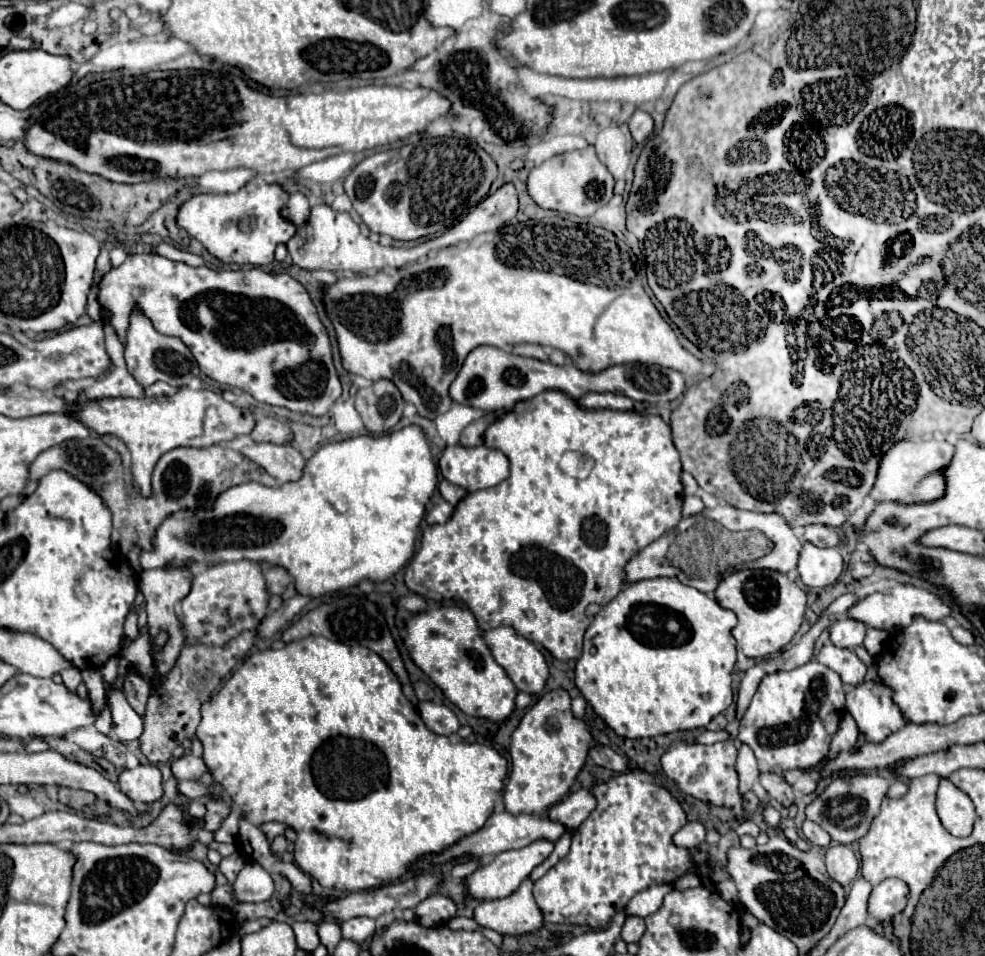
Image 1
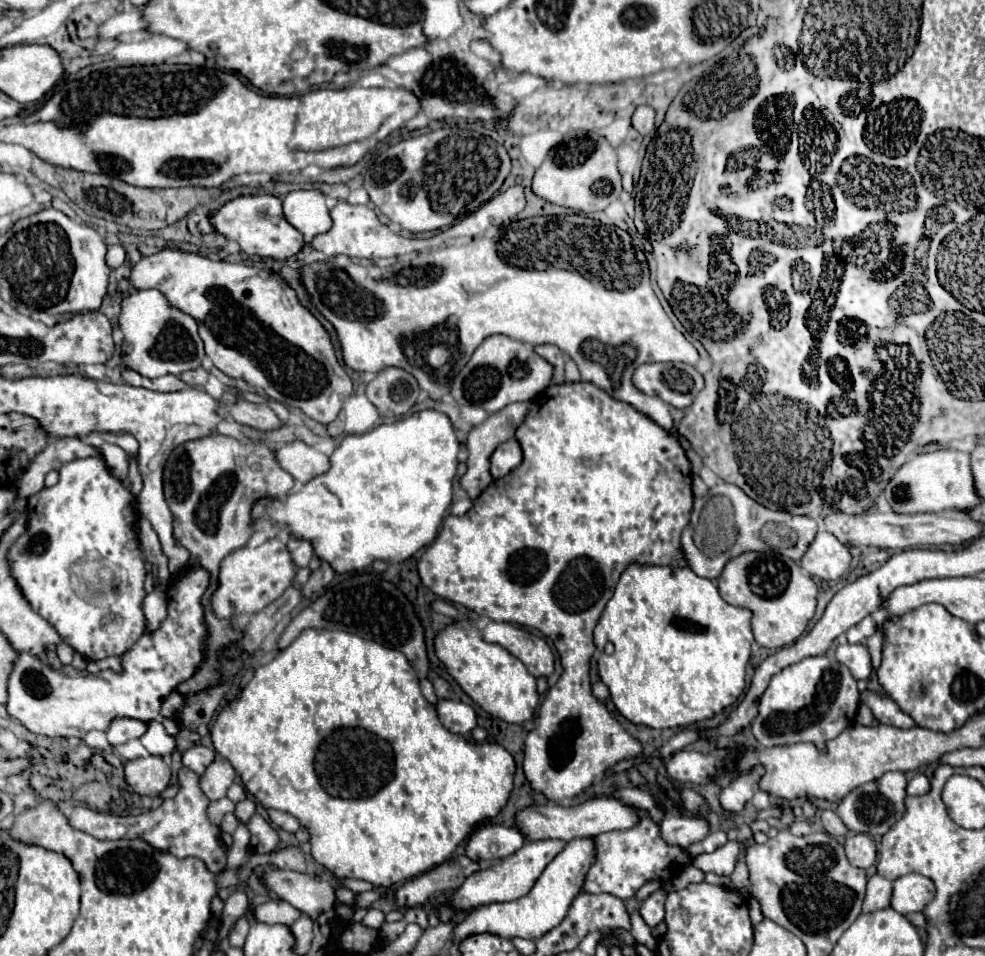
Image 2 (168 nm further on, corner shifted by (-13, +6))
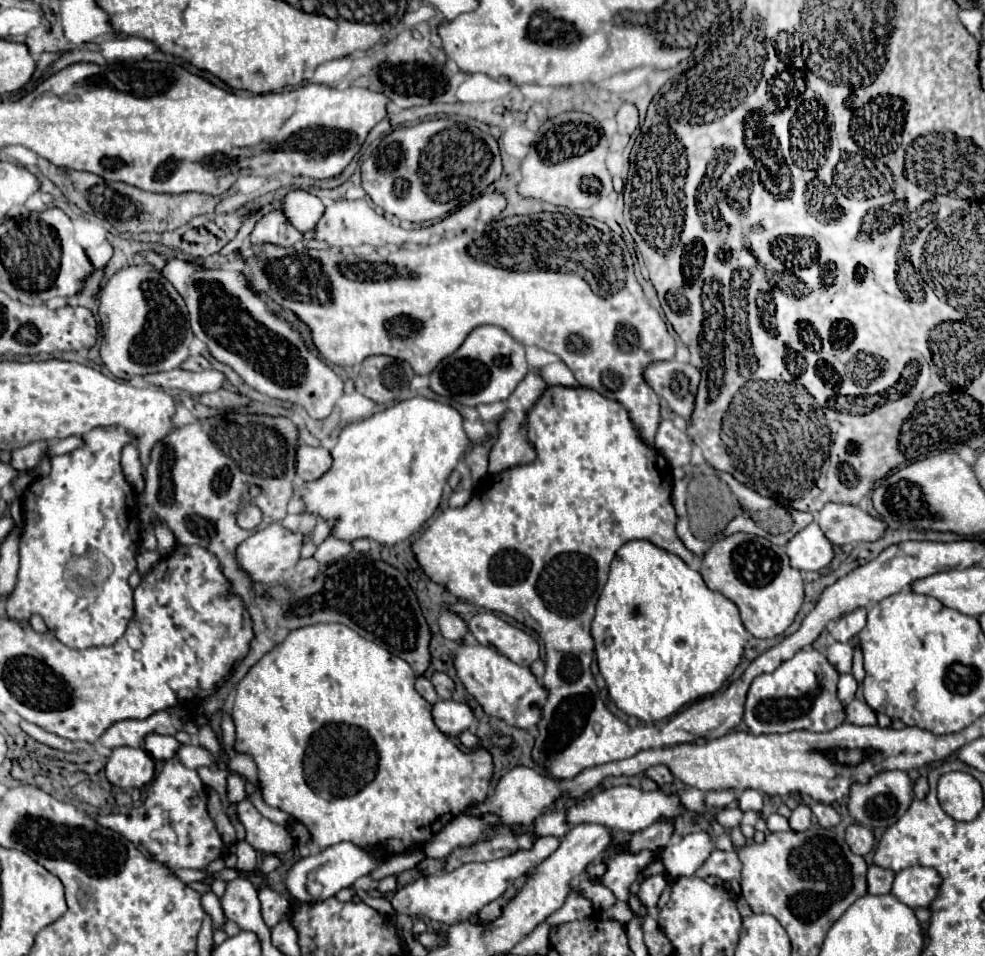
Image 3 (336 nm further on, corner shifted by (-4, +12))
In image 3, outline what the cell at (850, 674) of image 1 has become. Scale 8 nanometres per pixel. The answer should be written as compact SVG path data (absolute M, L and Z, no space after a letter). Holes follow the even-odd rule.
M835 642L827 648L827 660L831 660L831 664L837 668L839 674L851 672L851 658L853 658L851 644Z

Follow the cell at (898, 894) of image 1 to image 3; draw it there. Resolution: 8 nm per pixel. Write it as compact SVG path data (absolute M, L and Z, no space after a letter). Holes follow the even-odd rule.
M905 868L895 874L891 894L909 908L927 908L933 902L939 884L941 876L933 868Z

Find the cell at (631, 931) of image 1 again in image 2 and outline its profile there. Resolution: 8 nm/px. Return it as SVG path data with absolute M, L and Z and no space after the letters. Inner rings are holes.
M662 882L662 888L656 890L654 894L650 894L650 896L642 902L642 906L640 906L642 918L644 918L646 924L652 926L652 928L664 920L664 902L666 902L666 894L668 894L668 892L666 892L666 884L668 884L668 882Z

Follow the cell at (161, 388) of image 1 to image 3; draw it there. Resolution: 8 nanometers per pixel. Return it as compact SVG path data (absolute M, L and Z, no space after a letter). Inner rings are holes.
M189 356L189 358L181 364L181 368L183 368L183 370L191 370L191 372L203 372L203 370L207 370L207 368L211 368L211 366L209 366L209 362L207 362L203 356Z

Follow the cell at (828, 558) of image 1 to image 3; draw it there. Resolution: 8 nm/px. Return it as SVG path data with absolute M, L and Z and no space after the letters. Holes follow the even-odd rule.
M811 522L795 538L791 538L785 546L785 552L791 560L791 566L801 572L821 570L829 566L835 556L831 542L815 522Z

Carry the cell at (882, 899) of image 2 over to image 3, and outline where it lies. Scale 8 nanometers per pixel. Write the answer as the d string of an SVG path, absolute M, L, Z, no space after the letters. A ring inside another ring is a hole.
M869 866L867 872L867 894L887 894L893 884L893 872L879 868L879 866Z

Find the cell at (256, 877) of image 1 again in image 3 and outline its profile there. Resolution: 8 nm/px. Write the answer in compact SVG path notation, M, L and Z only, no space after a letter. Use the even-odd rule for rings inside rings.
M339 842L335 846L329 846L325 850L321 850L319 854L315 856L307 856L307 858L301 858L299 862L295 862L287 874L285 874L285 886L287 886L287 892L289 892L289 898L295 900L295 904L309 904L309 902L315 902L309 894L307 894L307 880L317 880L323 884L323 894L321 894L321 900L327 900L331 896L335 896L341 888L347 888L351 886L357 878L369 874L371 870L375 870L379 864L383 862L383 852L373 848L373 850L363 850L363 848L357 848L355 844L351 842Z

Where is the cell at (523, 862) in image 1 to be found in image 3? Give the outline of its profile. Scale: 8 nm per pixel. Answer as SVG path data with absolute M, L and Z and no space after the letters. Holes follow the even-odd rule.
M539 836L539 838L535 838L535 842L529 850L517 850L505 858L491 860L491 862L463 864L463 866L455 868L453 872L443 872L439 876L423 876L393 896L393 900L391 900L393 910L397 914L431 918L431 920L443 922L447 926L455 924L459 920L467 920L467 918L475 916L489 902L495 902L497 898L501 898L507 888L517 886L537 864L541 864L551 852L555 852L557 846L559 846L559 838Z

